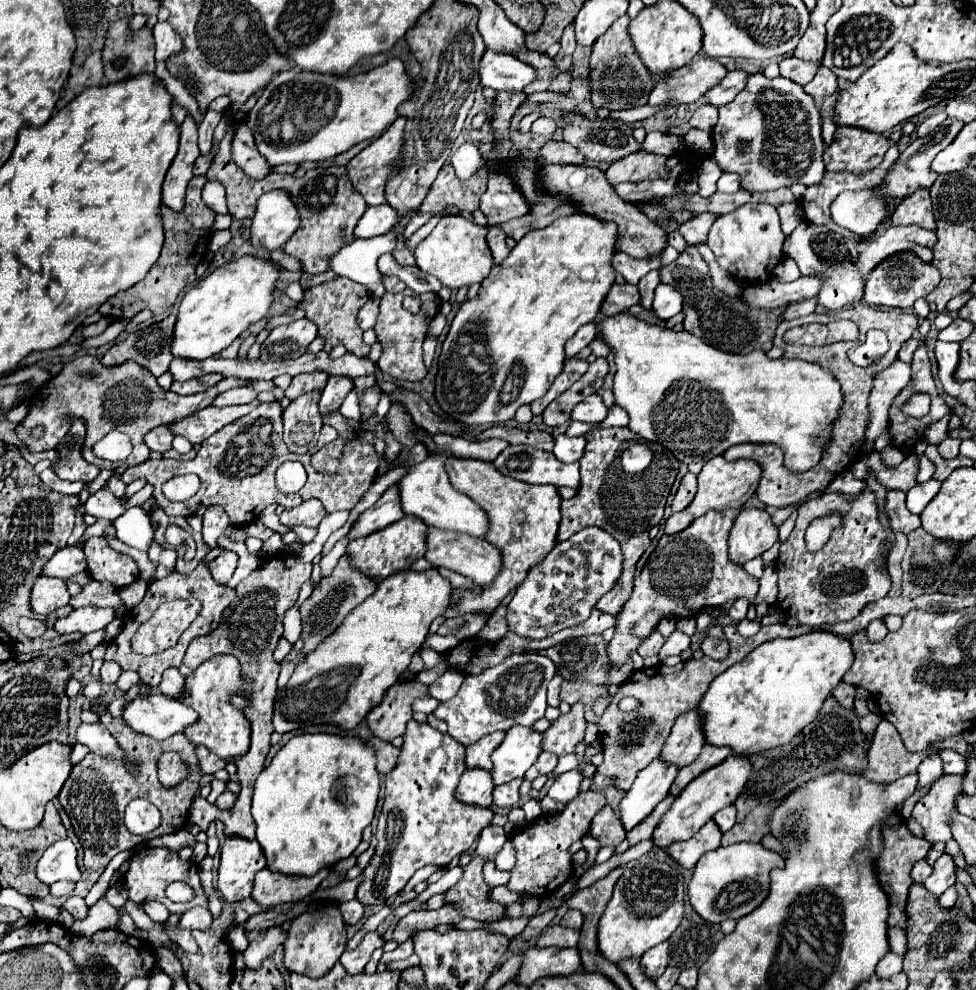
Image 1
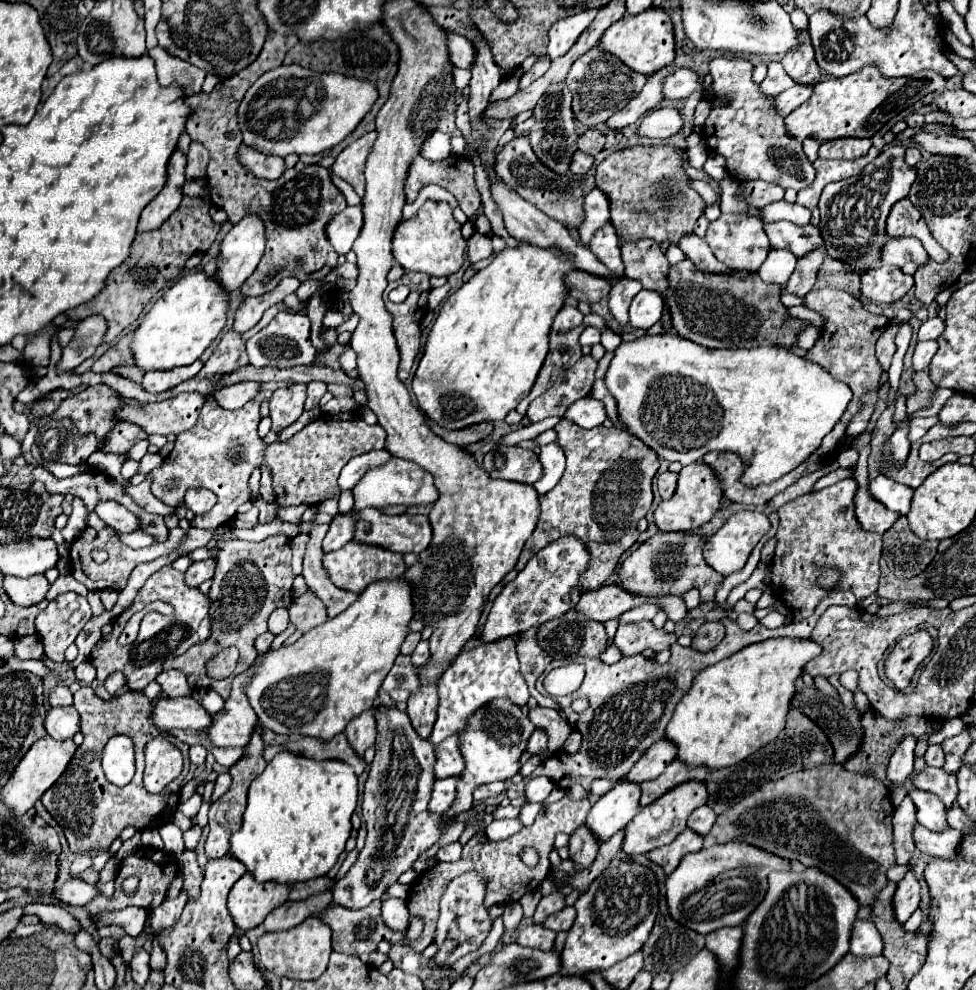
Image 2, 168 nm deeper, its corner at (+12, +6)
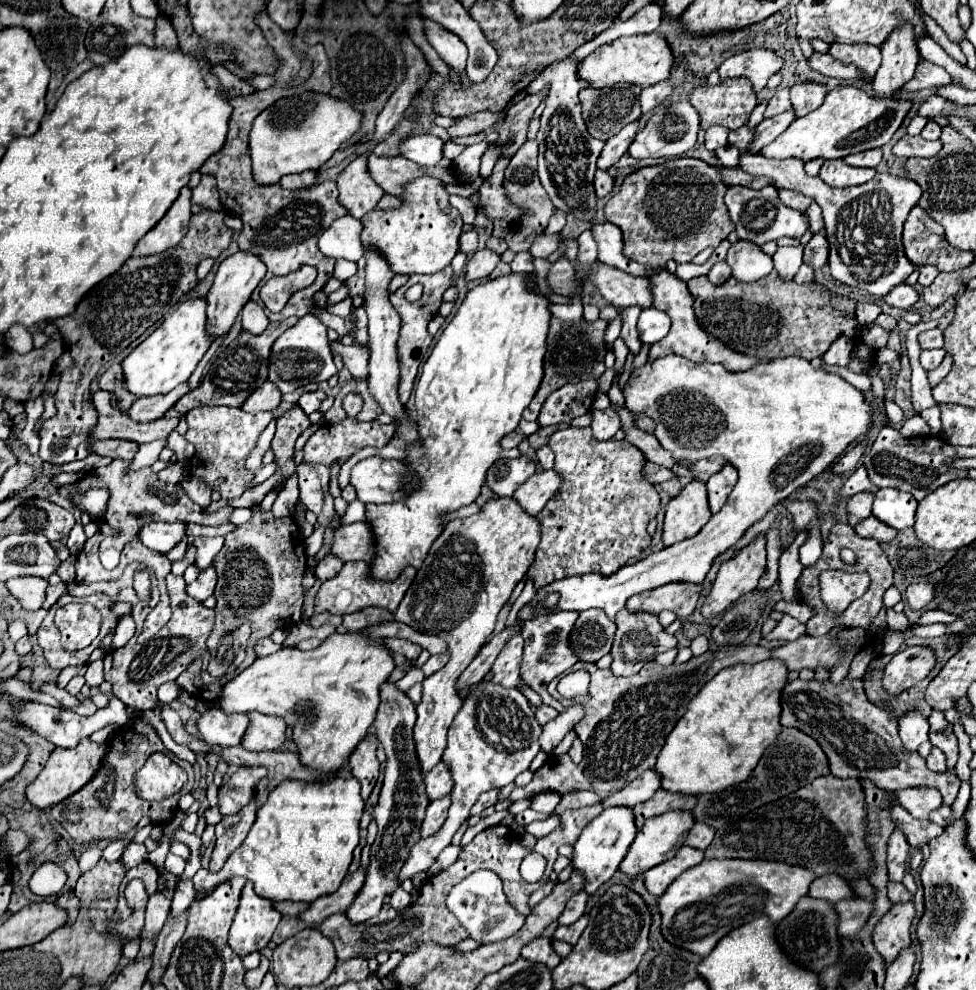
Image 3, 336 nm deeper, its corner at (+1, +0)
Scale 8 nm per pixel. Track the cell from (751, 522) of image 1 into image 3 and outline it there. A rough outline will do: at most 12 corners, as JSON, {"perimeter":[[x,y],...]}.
{"perimeter":[[765,538],[721,566],[701,606],[715,618],[757,588],[765,572]]}

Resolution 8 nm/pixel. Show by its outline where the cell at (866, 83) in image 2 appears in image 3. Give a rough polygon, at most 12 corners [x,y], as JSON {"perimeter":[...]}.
{"perimeter":[[839,86],[759,154],[833,160],[881,148],[911,102]]}

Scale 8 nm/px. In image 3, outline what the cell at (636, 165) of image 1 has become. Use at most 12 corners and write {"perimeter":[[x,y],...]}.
{"perimeter":[[695,158],[629,174],[607,200],[623,254],[691,262],[733,232],[727,184]]}

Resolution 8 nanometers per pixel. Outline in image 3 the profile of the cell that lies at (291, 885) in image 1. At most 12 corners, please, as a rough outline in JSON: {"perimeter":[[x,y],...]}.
{"perimeter":[[247,882],[227,942],[239,956],[269,944],[283,916]]}

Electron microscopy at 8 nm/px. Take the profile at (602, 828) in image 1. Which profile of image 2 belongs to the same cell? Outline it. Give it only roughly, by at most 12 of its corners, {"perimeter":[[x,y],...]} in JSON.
{"perimeter":[[586,824],[570,834],[570,858],[578,870],[592,864],[600,842]]}

